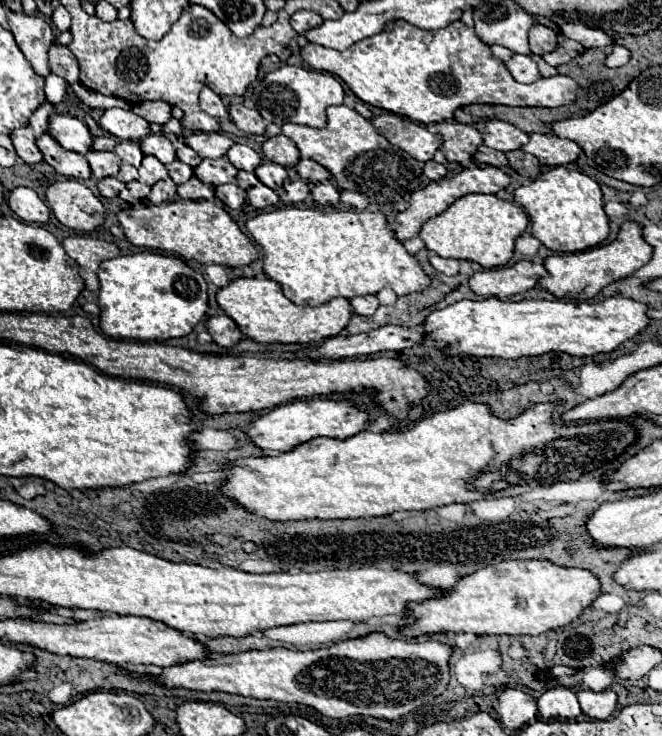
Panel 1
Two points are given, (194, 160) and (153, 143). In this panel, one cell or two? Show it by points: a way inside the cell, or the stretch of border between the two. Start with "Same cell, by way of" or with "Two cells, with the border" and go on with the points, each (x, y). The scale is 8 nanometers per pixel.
Two cells, with the border (170, 138), (171, 143), (174, 145), (174, 148), (176, 149), (177, 159)

